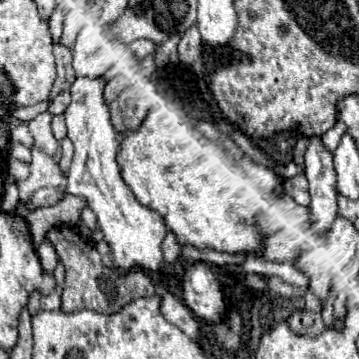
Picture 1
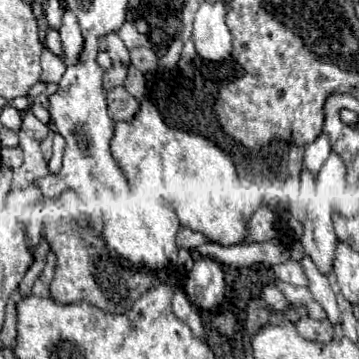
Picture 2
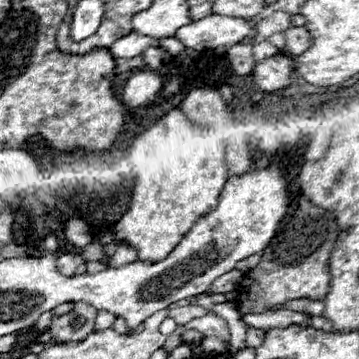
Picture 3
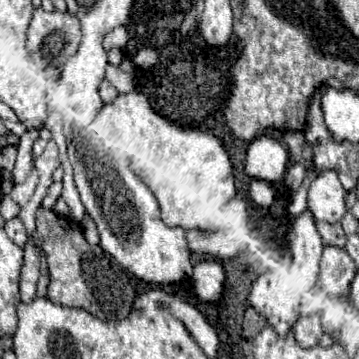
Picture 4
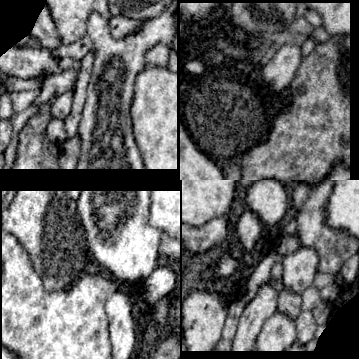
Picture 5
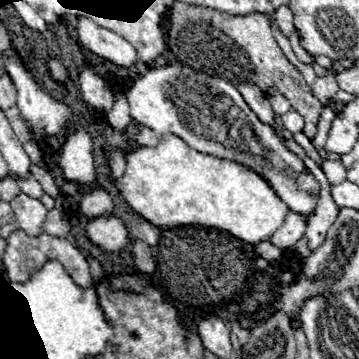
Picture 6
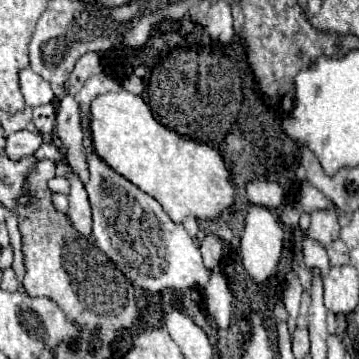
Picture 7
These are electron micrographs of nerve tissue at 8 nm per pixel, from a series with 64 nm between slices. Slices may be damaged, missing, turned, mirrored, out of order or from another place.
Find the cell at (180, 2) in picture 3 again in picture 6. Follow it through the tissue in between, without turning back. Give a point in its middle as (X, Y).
(30, 214)

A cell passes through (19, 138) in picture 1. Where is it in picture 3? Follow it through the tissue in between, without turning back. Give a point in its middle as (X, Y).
(157, 358)

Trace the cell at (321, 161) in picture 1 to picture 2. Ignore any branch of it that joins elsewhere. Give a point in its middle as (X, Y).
(319, 239)

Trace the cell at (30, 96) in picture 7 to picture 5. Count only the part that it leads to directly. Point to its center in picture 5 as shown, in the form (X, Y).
(114, 203)

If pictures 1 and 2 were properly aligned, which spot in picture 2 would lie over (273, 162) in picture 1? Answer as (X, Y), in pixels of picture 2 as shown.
(268, 176)

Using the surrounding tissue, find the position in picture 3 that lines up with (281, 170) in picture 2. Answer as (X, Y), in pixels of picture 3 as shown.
(141, 76)

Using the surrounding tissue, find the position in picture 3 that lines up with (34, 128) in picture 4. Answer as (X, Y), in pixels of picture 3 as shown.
(162, 338)

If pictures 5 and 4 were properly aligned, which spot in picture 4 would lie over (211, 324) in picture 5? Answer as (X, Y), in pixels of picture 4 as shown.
(286, 301)

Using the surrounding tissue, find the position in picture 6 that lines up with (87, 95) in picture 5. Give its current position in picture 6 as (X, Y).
(293, 149)

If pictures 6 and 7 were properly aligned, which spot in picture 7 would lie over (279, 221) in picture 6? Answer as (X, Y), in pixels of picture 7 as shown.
(108, 100)

